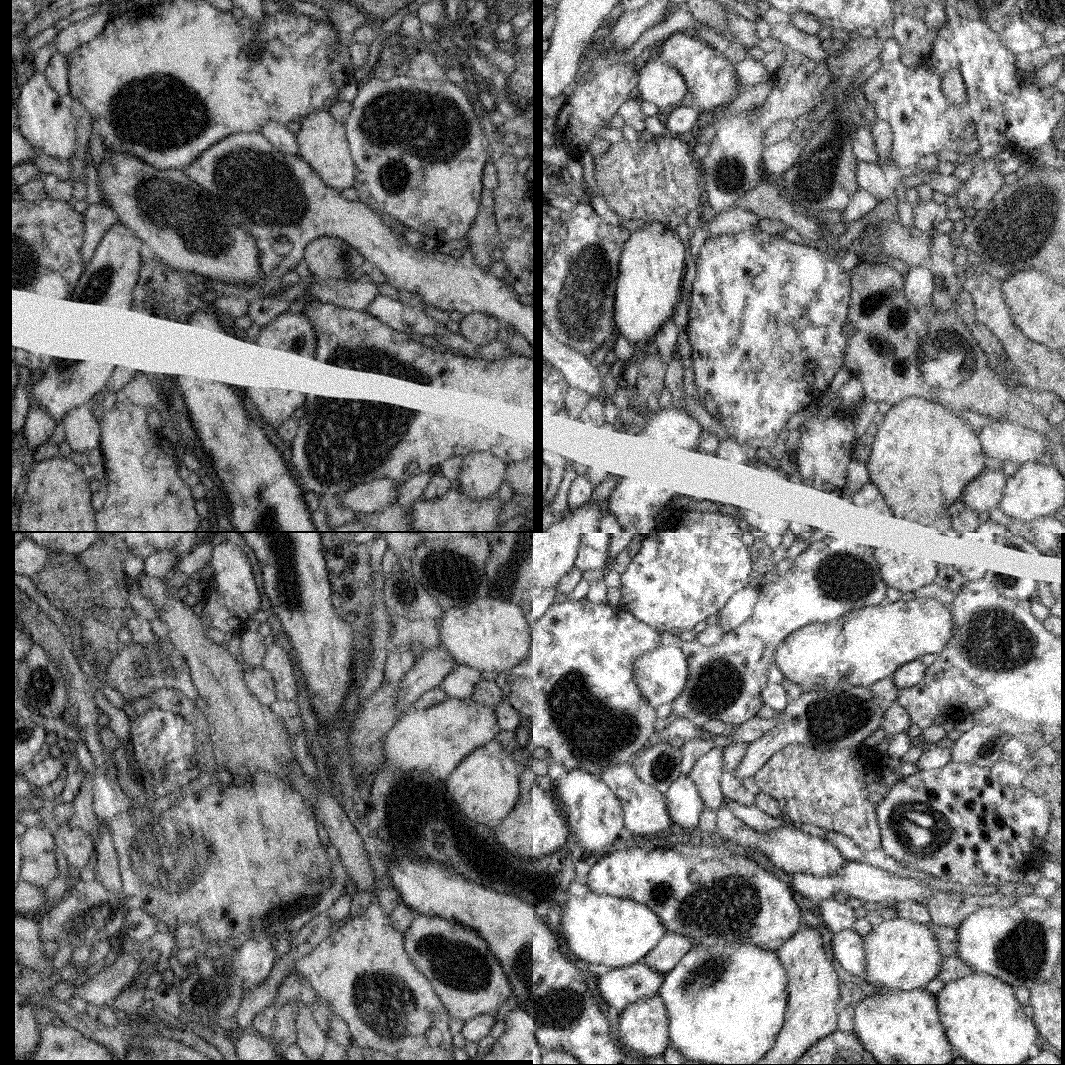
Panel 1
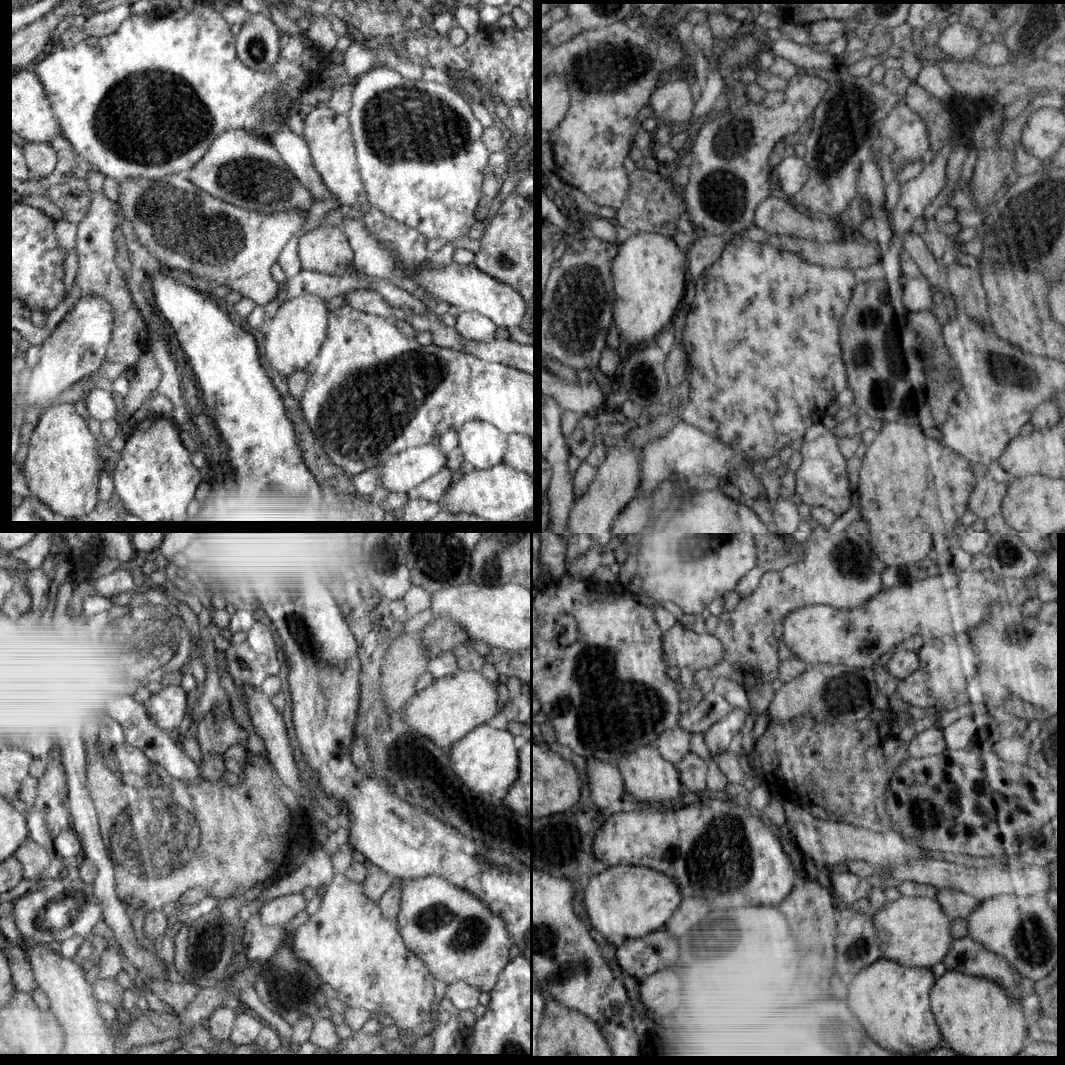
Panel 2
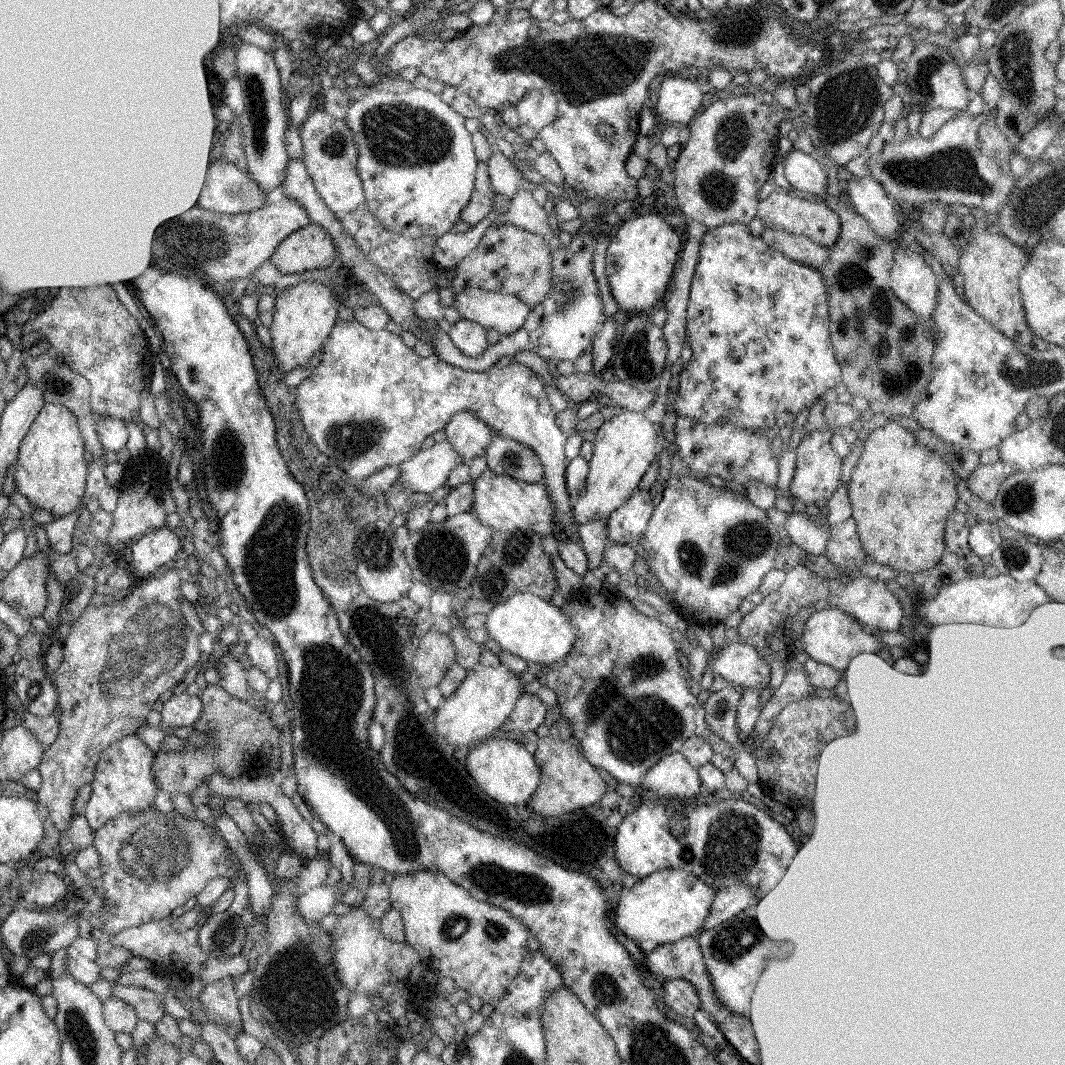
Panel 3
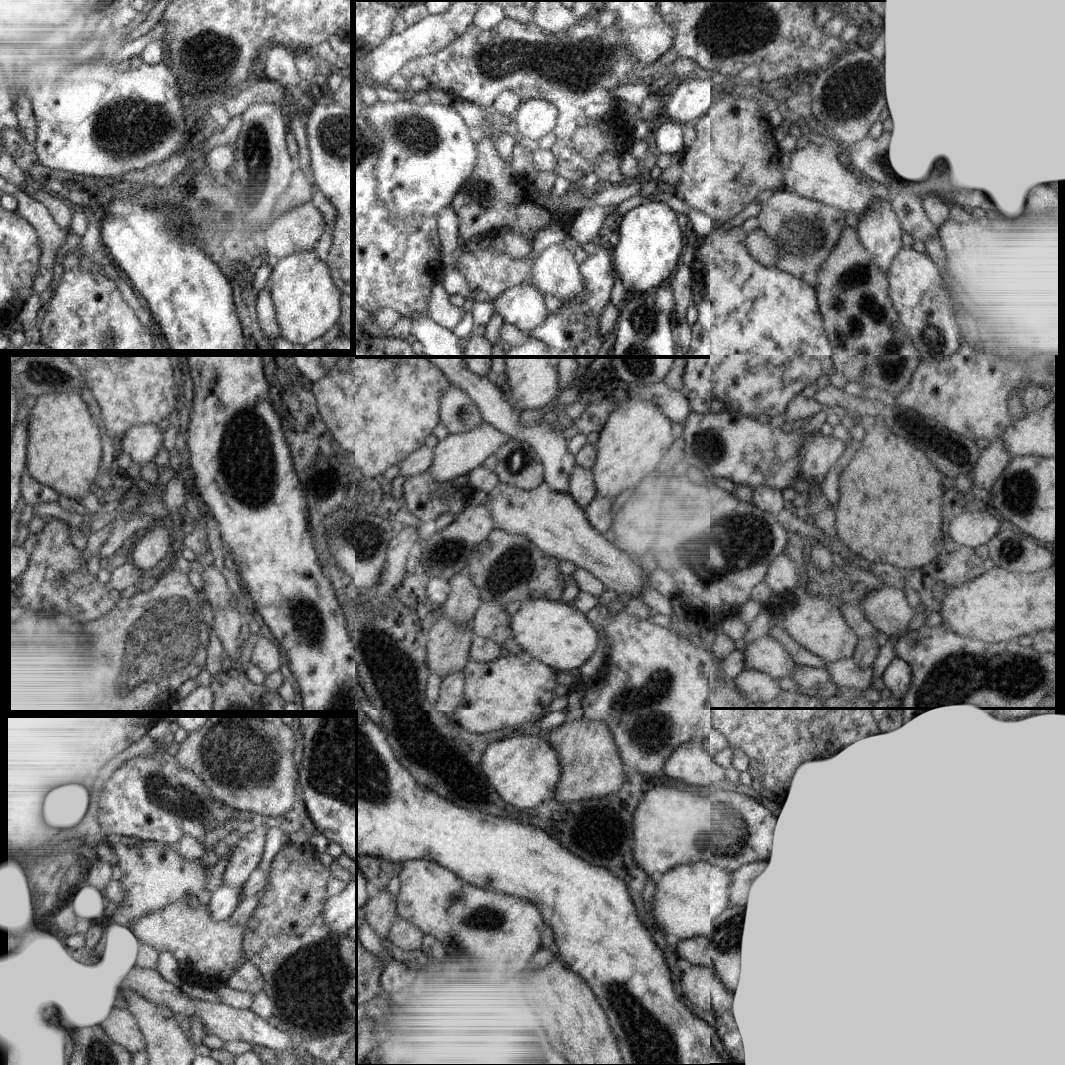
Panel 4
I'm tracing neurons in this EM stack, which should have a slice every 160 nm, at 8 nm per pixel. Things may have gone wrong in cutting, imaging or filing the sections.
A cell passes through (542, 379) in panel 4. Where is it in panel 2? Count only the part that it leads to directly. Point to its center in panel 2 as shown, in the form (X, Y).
(373, 393)

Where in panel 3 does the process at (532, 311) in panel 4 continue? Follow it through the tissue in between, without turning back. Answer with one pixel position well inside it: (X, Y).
(506, 314)

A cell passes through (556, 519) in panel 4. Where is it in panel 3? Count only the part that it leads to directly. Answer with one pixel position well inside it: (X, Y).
(502, 503)

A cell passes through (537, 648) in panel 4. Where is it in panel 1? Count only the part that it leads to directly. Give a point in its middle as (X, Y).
(494, 634)

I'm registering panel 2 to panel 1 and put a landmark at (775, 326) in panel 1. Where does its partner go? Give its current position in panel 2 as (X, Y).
(769, 350)

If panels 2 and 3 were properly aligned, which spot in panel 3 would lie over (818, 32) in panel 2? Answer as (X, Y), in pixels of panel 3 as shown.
(809, 28)

